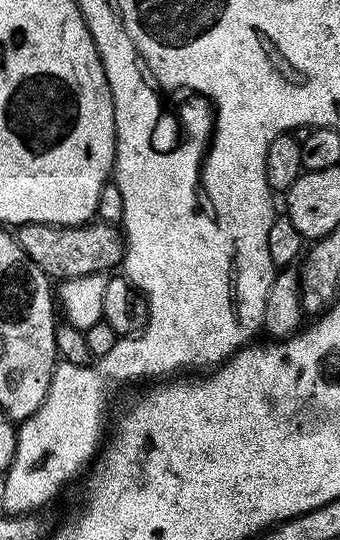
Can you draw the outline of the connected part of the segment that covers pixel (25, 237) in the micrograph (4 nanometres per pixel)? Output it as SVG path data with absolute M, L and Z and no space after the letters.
M89 222L75 228L60 225L30 223L19 225L16 237L24 254L54 280L69 280L85 277L86 274L107 273L122 258L122 238L119 232L108 224Z

